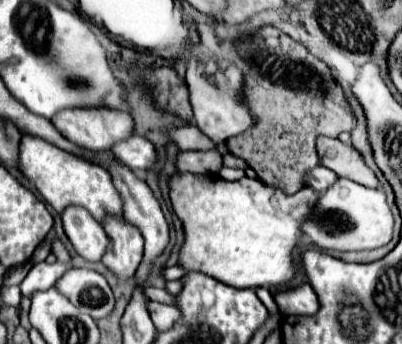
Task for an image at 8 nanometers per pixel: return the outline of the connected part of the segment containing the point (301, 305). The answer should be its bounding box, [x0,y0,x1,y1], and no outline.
[273,283,319,315]

